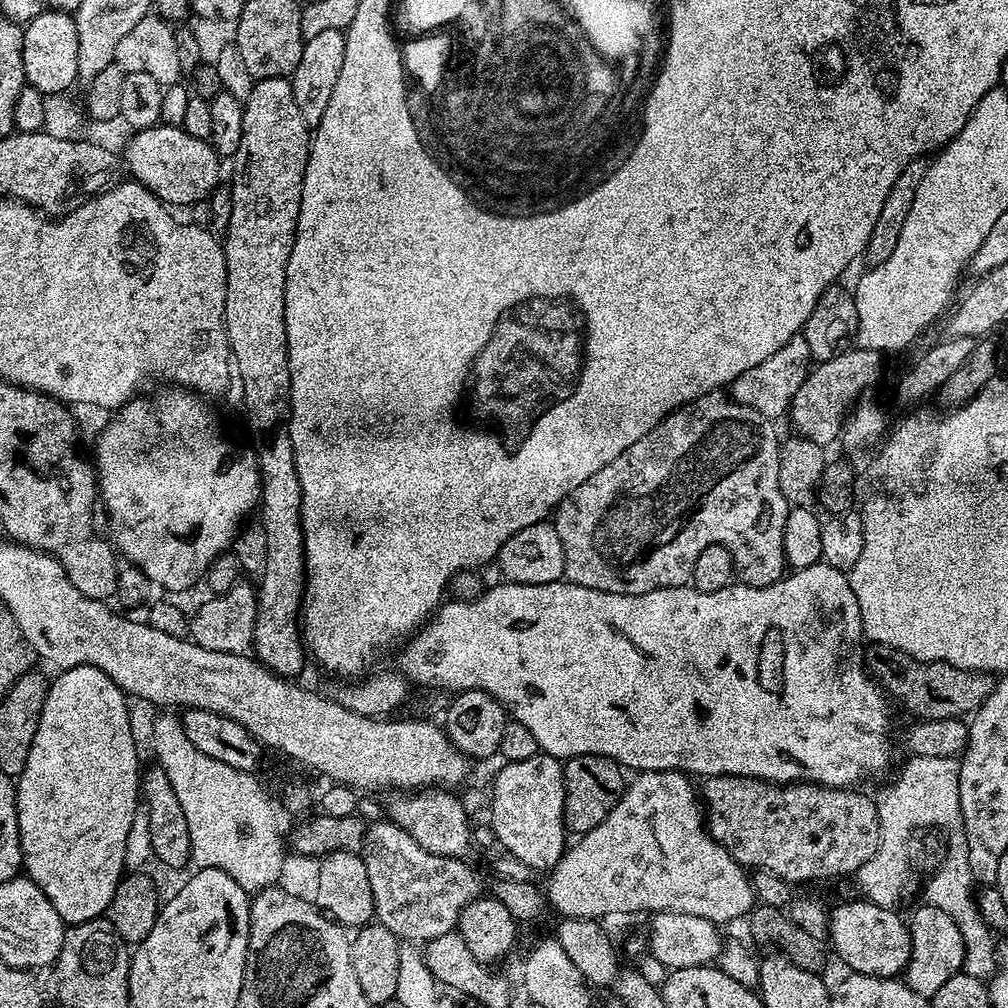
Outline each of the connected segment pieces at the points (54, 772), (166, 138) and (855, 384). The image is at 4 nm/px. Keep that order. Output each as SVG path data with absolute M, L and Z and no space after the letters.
M74 666L65 668L59 673L57 680L48 685L46 702L42 706L42 718L38 718L38 734L34 734L34 742L30 746L30 758L26 758L26 766L15 781L16 809L18 810L18 834L24 862L23 871L27 879L32 880L46 894L50 906L58 910L65 925L81 924L87 920L99 920L107 913L110 902L114 898L114 890L125 875L124 859L126 858L126 834L130 830L130 822L134 822L134 814L138 807L138 793L142 788L142 767L140 756L136 753L136 736L132 733L132 720L128 717L129 697L102 670L94 666Z
M159 123L154 128L141 128L131 133L128 140L126 168L132 171L131 179L149 188L166 206L172 204L196 204L212 195L221 183L221 157L216 155L209 141L194 138L184 132L183 127L175 128Z
M853 347L851 350L840 353L839 356L829 360L821 360L809 371L808 376L798 386L798 394L794 394L790 417L797 433L805 436L810 442L821 446L835 445L837 443L840 427L844 425L844 417L848 415L850 409L855 405L861 396L869 391L868 387L880 376L881 353L870 350L869 348Z

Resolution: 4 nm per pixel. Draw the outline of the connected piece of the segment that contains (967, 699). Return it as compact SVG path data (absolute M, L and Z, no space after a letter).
M885 644L867 645L864 663L868 675L916 720L959 720L971 717L990 698L997 677L991 672L973 672L941 660L919 660Z

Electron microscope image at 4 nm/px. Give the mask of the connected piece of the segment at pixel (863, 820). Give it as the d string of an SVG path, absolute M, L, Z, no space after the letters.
M709 776L702 784L702 800L706 805L706 827L713 838L727 850L738 863L745 869L755 870L765 868L774 874L778 874L785 882L793 886L799 884L812 884L815 880L832 880L835 876L851 877L862 866L862 862L870 862L878 850L880 841L880 823L878 822L878 810L876 800L873 797L863 796L852 788L827 788L824 784L815 782L793 782L791 784L774 784L767 780L755 780L749 776Z

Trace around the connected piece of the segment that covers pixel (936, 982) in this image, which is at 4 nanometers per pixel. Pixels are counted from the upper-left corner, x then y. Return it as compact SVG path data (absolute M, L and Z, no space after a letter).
M927 902L921 905L921 908L913 914L912 920L910 916L912 949L908 964L903 970L902 979L910 990L914 990L914 994L922 994L930 998L938 994L939 988L949 978L963 969L964 943L954 918L950 918L946 910L938 910L933 904Z

